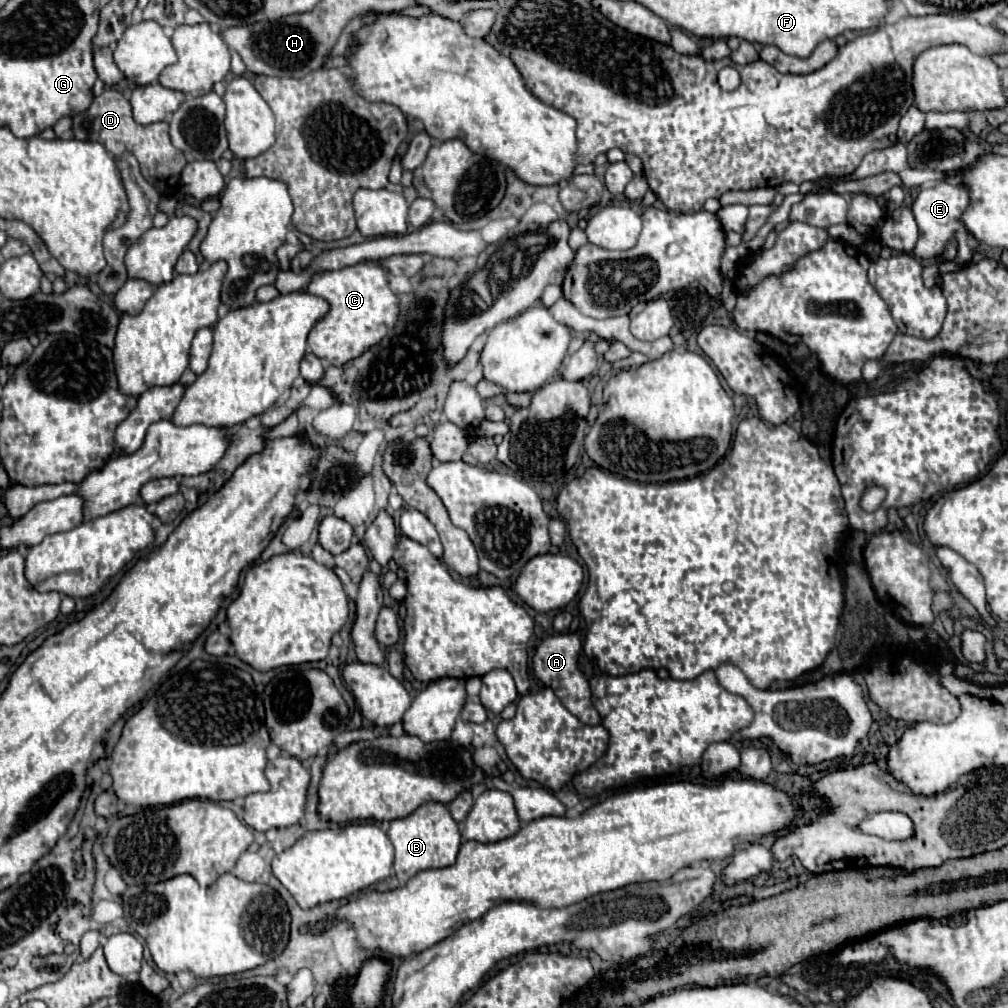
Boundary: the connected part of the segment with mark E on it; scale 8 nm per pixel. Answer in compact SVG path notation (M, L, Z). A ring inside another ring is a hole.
M944 180L944 182L938 182L934 188L920 190L920 194L916 196L916 200L912 204L912 212L914 212L914 218L916 218L918 228L920 228L920 238L918 238L918 244L914 248L914 256L918 256L920 260L936 258L936 256L940 256L944 252L944 248L950 242L950 238L956 238L958 240L958 256L952 262L940 264L942 274L958 270L966 262L970 262L972 250L968 248L968 242L966 242L970 238L970 234L966 232L966 228L960 222L960 214L966 208L968 208L968 188L964 184L960 184L960 182Z

